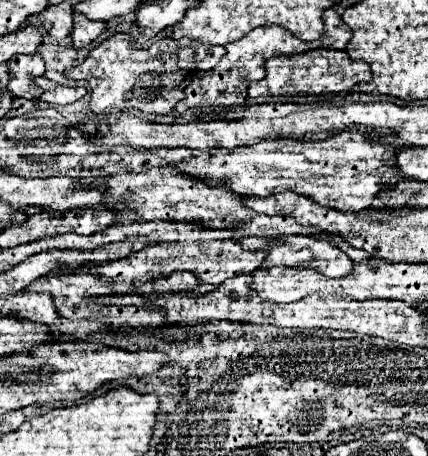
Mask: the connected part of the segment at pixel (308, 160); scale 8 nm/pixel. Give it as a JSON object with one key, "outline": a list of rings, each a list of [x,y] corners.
{"outline":[[[346,131],[344,135],[334,135],[326,141],[300,141],[300,139],[276,139],[276,141],[260,141],[252,147],[238,147],[228,151],[225,148],[214,148],[210,151],[184,149],[184,159],[180,163],[172,163],[180,173],[192,175],[194,179],[204,179],[204,183],[212,183],[212,187],[220,187],[220,183],[228,183],[230,191],[244,197],[268,197],[276,193],[292,191],[296,195],[304,195],[320,203],[322,207],[332,207],[340,211],[364,211],[372,205],[372,201],[380,195],[382,185],[394,187],[398,181],[404,181],[404,173],[396,167],[396,147],[388,147],[384,143],[368,143],[364,133]]]}

